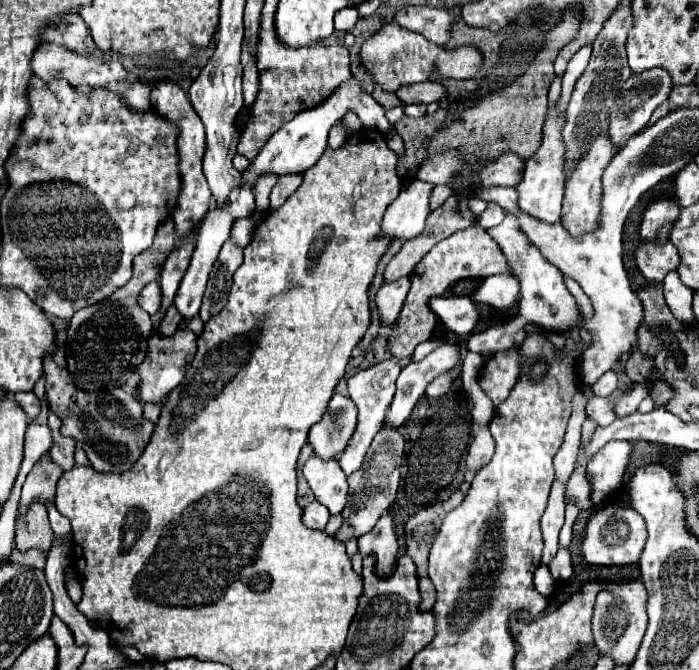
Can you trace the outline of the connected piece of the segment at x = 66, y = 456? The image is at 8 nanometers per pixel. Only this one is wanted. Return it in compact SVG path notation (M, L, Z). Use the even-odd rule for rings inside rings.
M50 414L48 418L48 426L52 430L52 448L48 450L50 458L62 468L62 470L70 470L74 466L74 448L76 442L72 438L66 438L60 434L60 420L54 418L54 414Z

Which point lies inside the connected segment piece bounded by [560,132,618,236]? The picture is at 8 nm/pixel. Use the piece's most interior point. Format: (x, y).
(581, 207)

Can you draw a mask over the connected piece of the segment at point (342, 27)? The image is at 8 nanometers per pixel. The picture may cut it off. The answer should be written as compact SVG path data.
M352 6L340 10L340 12L334 16L336 30L340 30L340 32L348 32L348 30L352 30L352 28L356 26L358 18L360 18L360 14L358 14L358 10L352 8Z

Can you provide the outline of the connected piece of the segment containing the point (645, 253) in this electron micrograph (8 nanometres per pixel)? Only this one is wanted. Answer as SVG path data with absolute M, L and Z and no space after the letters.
M644 242L634 252L634 258L640 274L648 282L662 282L668 272L674 272L678 268L680 262L678 248L672 242L666 242L662 246Z

